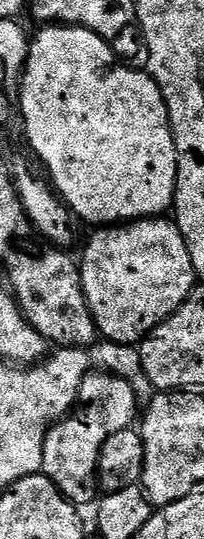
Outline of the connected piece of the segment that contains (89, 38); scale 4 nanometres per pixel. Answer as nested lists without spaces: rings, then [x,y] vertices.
[[[74,24],[40,27],[27,49],[27,65],[19,86],[17,108],[23,111],[27,140],[64,204],[91,226],[159,218],[175,202],[179,155],[171,133],[163,91],[146,71],[111,64],[112,45]]]

